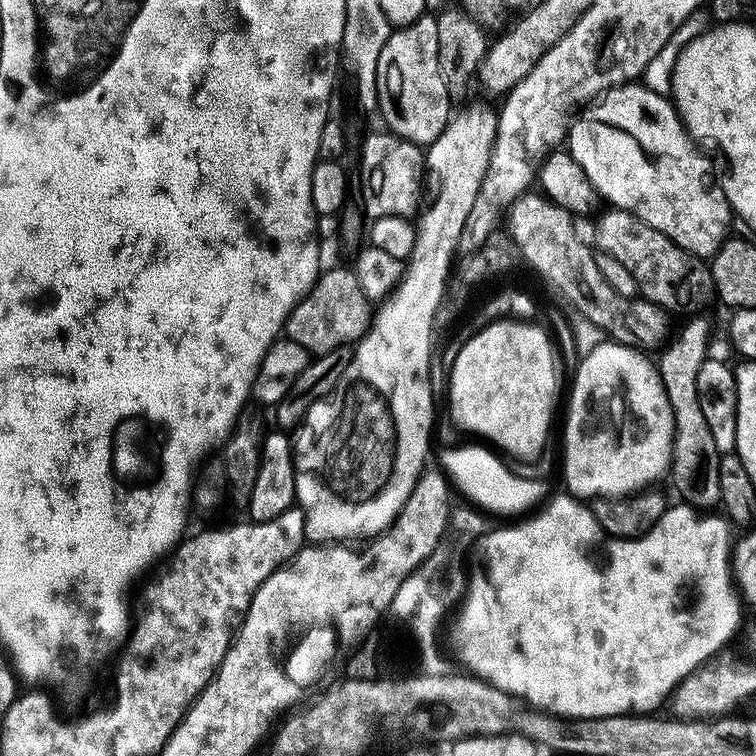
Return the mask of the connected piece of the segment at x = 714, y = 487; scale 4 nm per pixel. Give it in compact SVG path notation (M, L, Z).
M704 318L689 319L692 321L681 330L676 342L669 343L659 353L661 356L660 360L658 359L658 371L664 382L664 388L668 391L676 422L676 438L672 443L670 480L676 483L676 488L680 491L679 499L688 507L697 510L712 510L715 509L712 507L720 504L718 462L722 454L714 446L710 426L706 426L706 418L702 418L702 406L698 406L698 390L696 389L698 370L702 362L710 356L708 324L700 319Z

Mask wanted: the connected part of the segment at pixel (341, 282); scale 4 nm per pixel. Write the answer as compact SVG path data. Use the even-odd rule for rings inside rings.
M332 268L321 271L313 288L304 295L288 315L286 336L298 340L309 353L319 354L335 348L355 345L368 331L374 315L373 305L366 298L355 271Z

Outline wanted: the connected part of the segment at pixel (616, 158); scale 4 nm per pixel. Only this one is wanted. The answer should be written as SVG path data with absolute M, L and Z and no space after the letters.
M633 82L631 84L622 84L618 88L608 89L595 103L585 107L583 112L584 116L577 115L575 119L571 121L566 137L566 148L578 162L578 166L582 166L584 173L590 178L592 187L596 189L597 193L599 193L601 197L606 196L612 202L611 207L613 209L621 212L631 212L641 224L645 224L654 230L658 230L662 234L666 234L675 244L682 246L682 250L686 250L690 254L701 258L711 258L715 256L716 251L722 247L725 240L729 239L730 232L728 232L728 227L731 226L732 220L734 221L734 213L728 204L728 199L726 198L723 187L716 185L715 188L710 181L704 180L703 154L705 155L705 153L690 139L688 131L684 129L684 124L680 121L680 116L677 115L671 99L669 99L667 95L645 88L643 83Z

